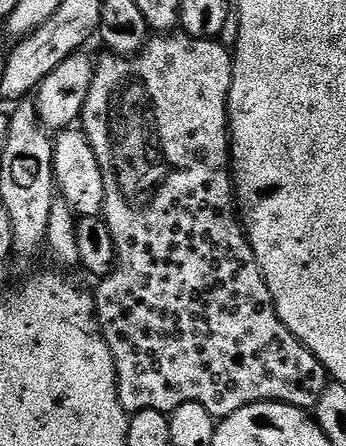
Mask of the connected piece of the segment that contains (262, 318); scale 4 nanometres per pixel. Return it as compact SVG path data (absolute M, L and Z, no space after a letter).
M153 35L145 42L145 48L141 50L139 55L132 57L104 56L99 59L96 58L91 91L87 95L87 103L85 104L85 110L81 112L79 125L86 139L91 143L91 151L95 151L95 159L99 159L99 171L103 171L103 195L105 196L103 199L103 207L105 208L103 219L111 231L111 239L115 239L115 251L117 252L117 266L105 277L100 278L98 285L101 286L95 289L95 304L97 306L97 325L101 328L103 339L107 343L107 347L111 347L111 355L115 359L117 394L121 400L121 406L130 415L144 409L159 411L168 415L175 411L175 407L179 407L183 403L203 403L203 407L207 407L207 411L211 411L211 415L218 419L229 417L235 411L260 401L280 401L282 405L293 405L297 409L316 410L319 395L323 395L327 384L325 368L323 363L319 363L319 359L315 359L315 355L311 355L311 351L307 351L307 347L303 347L303 343L299 343L299 339L295 339L295 335L291 335L291 331L287 331L287 327L279 319L279 315L273 306L271 291L263 279L261 268L255 259L255 251L251 247L249 238L245 235L242 222L239 220L239 210L235 204L235 190L231 172L231 146L229 144L229 92L231 91L231 79L233 78L232 52L217 39L199 39L198 37L186 37L184 35Z

